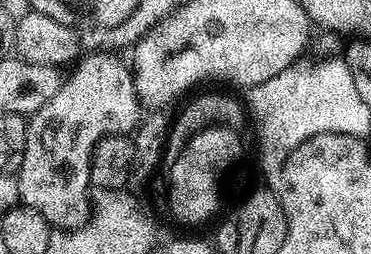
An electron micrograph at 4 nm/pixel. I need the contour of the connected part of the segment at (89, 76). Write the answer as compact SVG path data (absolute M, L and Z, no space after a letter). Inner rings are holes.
M98 51L95 53L87 54L78 61L73 69L69 72L67 79L64 81L62 87L59 89L58 94L55 95L54 99L50 99L49 103L43 105L42 108L33 114L24 130L24 154L22 155L22 163L18 170L18 191L20 192L20 199L23 204L30 206L34 211L38 211L38 215L42 215L42 219L48 221L48 224L55 227L60 231L71 231L80 228L85 221L88 220L92 210L94 197L93 194L88 194L88 189L93 188L92 183L92 155L96 152L96 146L101 141L111 136L125 136L133 134L136 129L139 128L139 123L142 119L142 110L140 100L136 95L136 89L133 87L132 74L129 66L124 64L116 57L115 54Z

